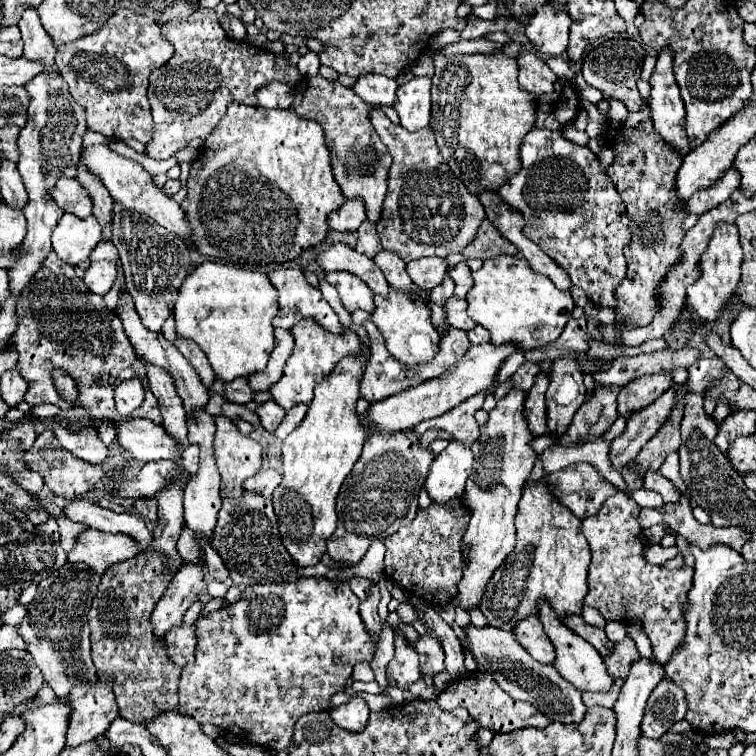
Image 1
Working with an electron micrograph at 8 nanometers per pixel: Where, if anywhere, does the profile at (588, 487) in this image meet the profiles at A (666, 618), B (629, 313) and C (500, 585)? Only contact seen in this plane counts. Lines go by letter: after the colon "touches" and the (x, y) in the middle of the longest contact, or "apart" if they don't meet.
A: touches (602, 505)
B: apart
C: touches (560, 501)

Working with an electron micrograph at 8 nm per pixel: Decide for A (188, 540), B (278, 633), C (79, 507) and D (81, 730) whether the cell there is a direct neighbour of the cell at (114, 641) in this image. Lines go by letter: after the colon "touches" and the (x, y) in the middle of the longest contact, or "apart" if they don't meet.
A: touches (176, 546)
B: touches (177, 686)
C: touches (150, 541)
D: touches (113, 695)

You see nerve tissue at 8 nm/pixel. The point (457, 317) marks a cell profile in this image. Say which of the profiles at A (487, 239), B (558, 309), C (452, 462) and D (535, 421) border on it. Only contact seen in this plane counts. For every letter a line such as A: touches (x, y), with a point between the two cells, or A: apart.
A: apart
B: touches (468, 313)
C: apart
D: apart

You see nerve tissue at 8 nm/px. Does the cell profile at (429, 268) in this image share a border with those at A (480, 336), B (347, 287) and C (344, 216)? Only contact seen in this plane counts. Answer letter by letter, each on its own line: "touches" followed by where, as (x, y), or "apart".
A: apart
B: apart
C: apart

